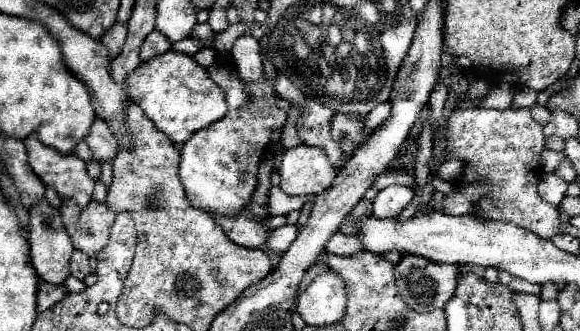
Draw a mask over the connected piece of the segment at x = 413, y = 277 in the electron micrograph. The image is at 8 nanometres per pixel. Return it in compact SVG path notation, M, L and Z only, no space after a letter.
M402 256L396 264L396 286L404 298L404 302L416 312L430 312L436 308L444 308L444 304L454 296L456 274L460 268L456 264L434 264L422 256Z

